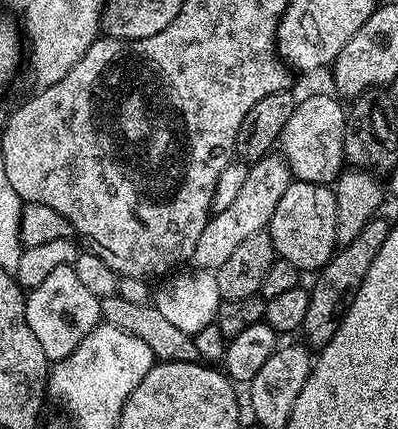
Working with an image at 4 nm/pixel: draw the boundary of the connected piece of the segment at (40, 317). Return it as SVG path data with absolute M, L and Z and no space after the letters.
M73 265L56 267L40 287L26 293L26 318L28 327L32 327L32 335L40 347L44 347L44 355L52 363L63 361L102 321L102 303L99 297L92 295L80 284Z

